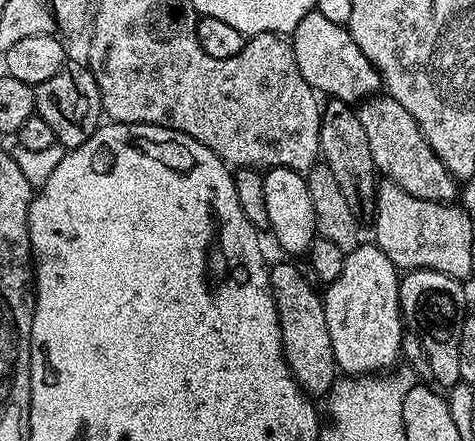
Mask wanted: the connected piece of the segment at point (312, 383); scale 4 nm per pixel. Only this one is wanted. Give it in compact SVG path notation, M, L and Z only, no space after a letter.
M285 261L289 263L273 263L269 268L269 287L273 291L273 300L275 301L275 309L279 317L279 325L281 326L281 340L283 341L283 353L287 365L291 369L291 373L295 377L295 381L301 387L301 390L310 397L328 396L333 390L333 384L339 378L337 370L337 362L333 356L331 349L331 337L327 333L327 321L325 320L325 300L316 291L318 288L314 284L307 281L305 271L297 268L293 261Z

